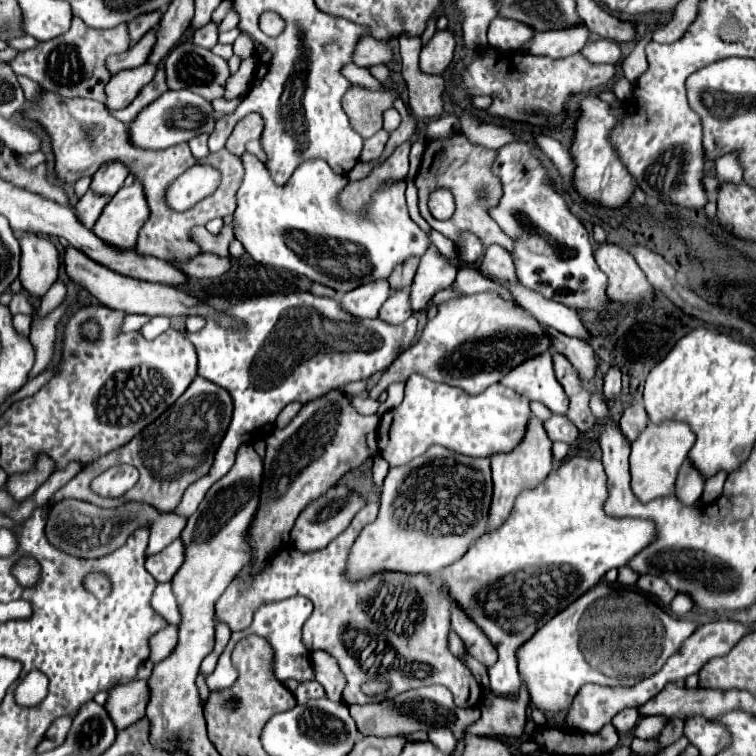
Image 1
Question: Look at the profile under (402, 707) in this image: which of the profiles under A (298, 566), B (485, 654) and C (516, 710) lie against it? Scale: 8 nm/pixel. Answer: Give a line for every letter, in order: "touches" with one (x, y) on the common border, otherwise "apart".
A: touches (447, 689)
B: apart
C: touches (474, 721)

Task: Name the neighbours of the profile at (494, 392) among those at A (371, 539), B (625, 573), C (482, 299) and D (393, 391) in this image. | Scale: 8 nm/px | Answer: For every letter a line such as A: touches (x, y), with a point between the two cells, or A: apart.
A: touches (443, 447)
B: apart
C: touches (451, 385)
D: touches (400, 403)

